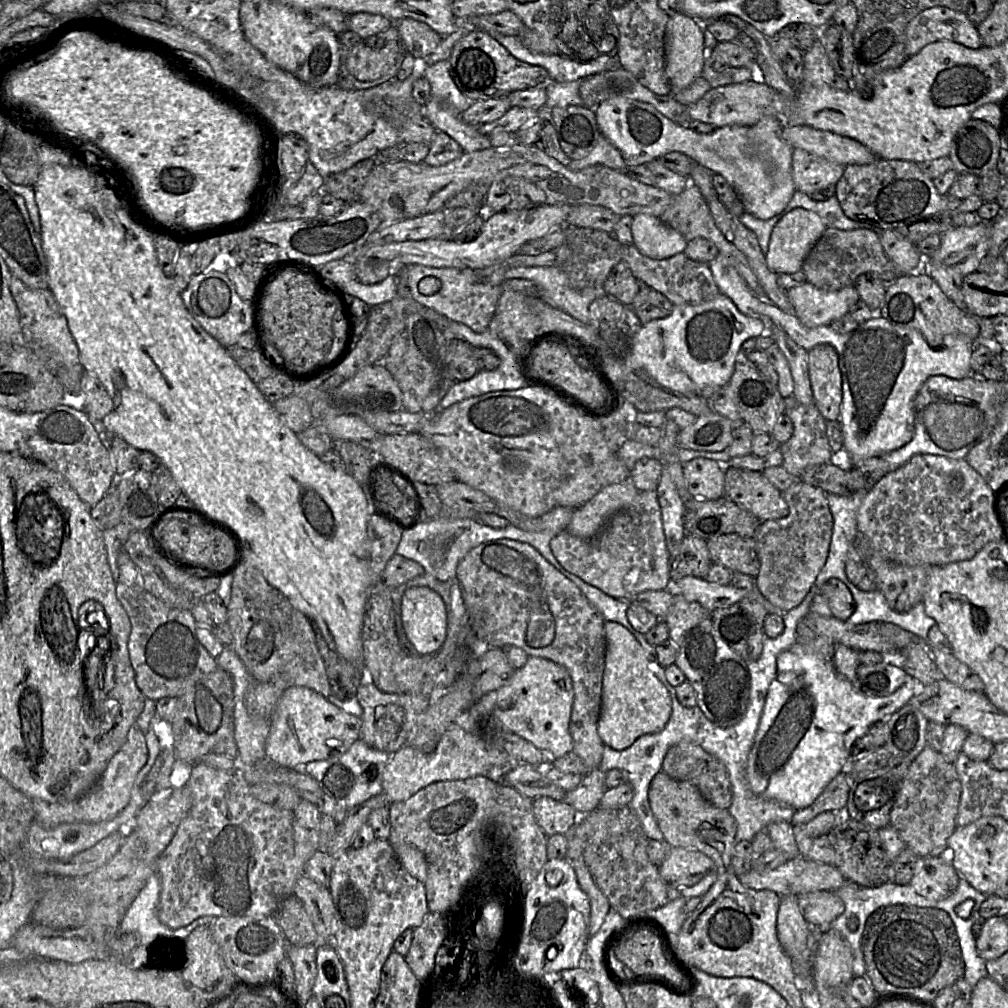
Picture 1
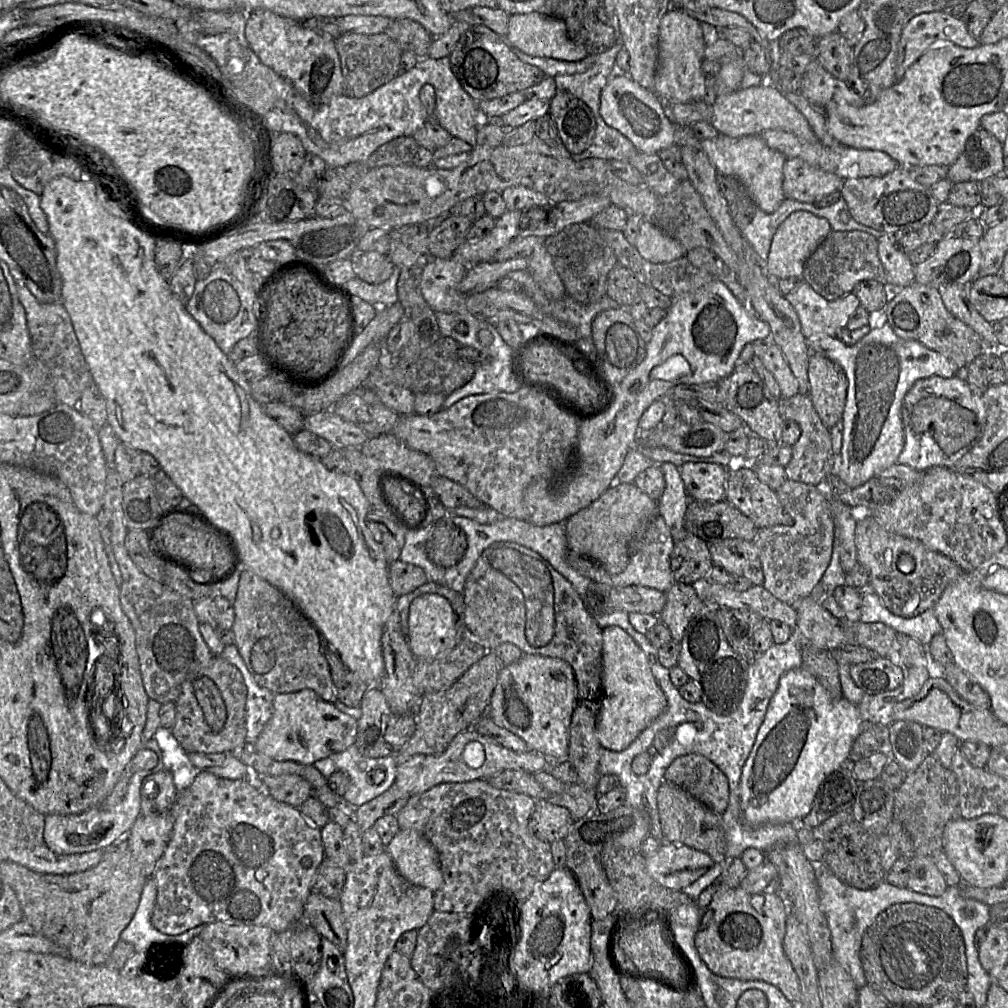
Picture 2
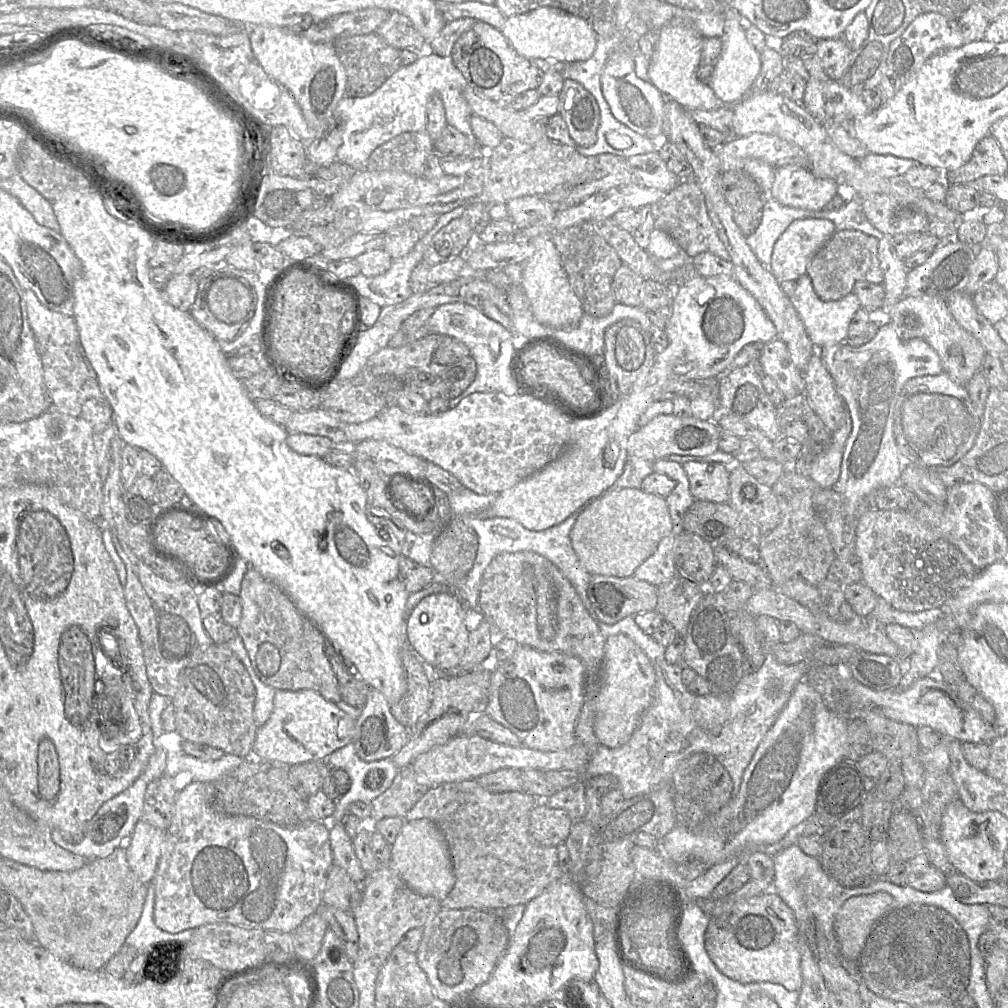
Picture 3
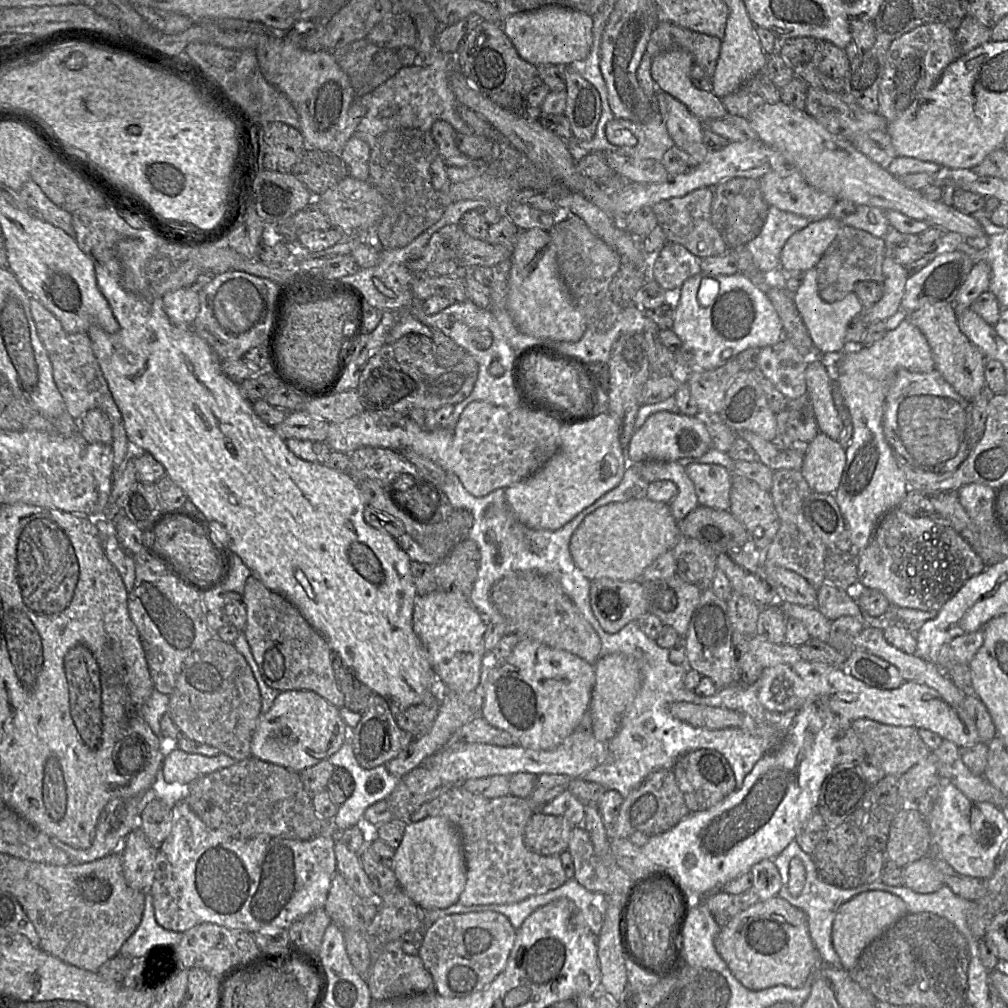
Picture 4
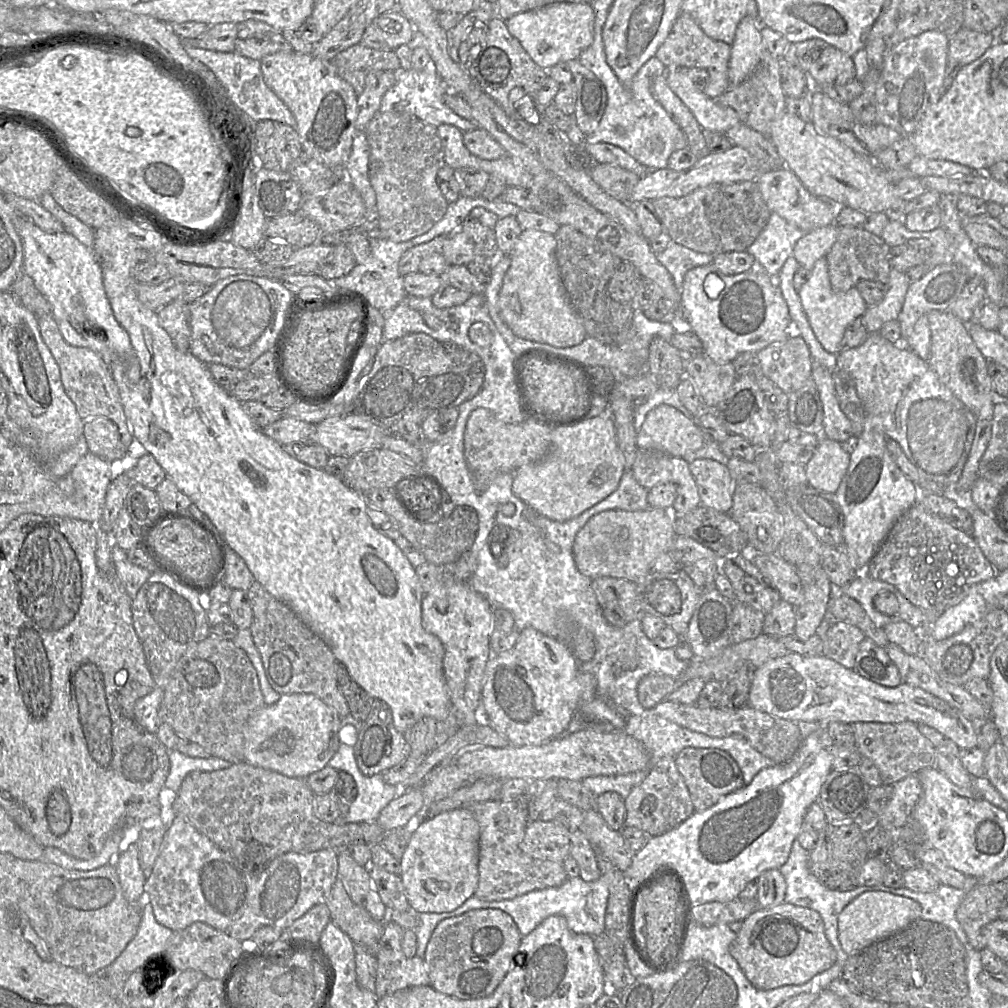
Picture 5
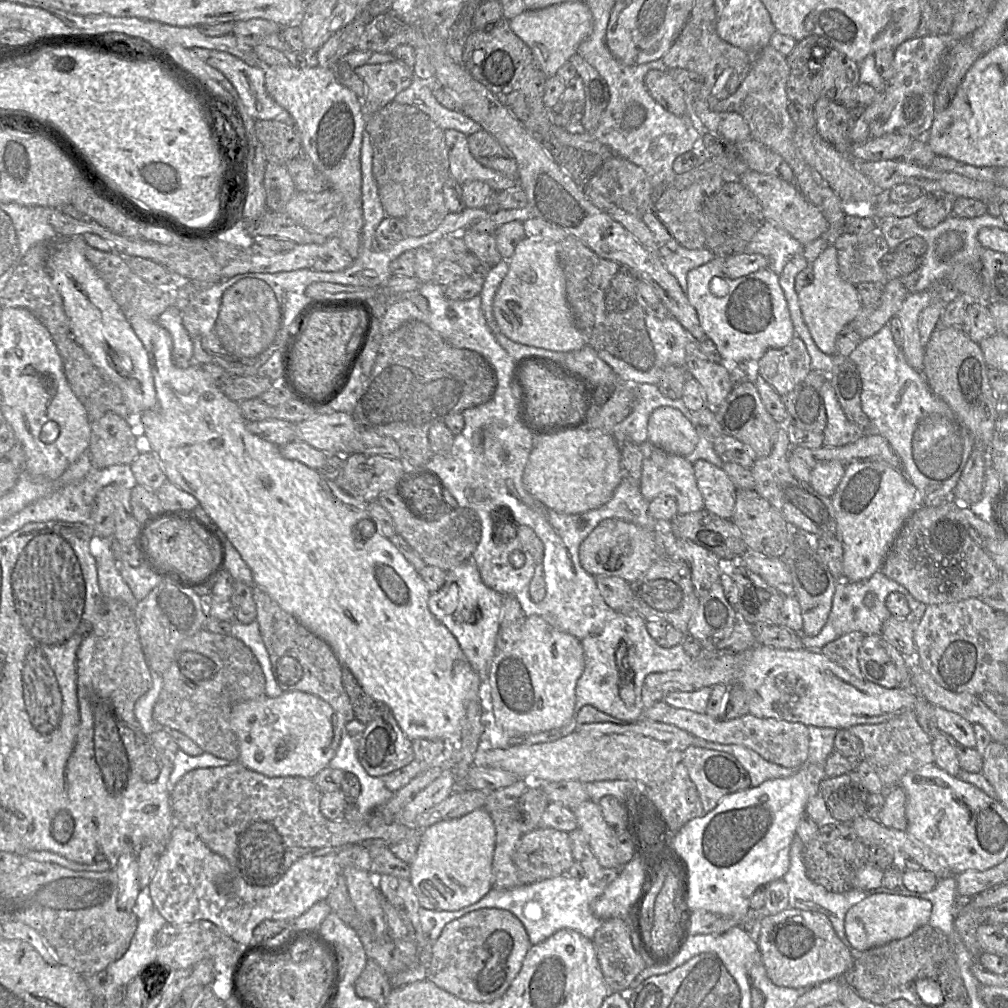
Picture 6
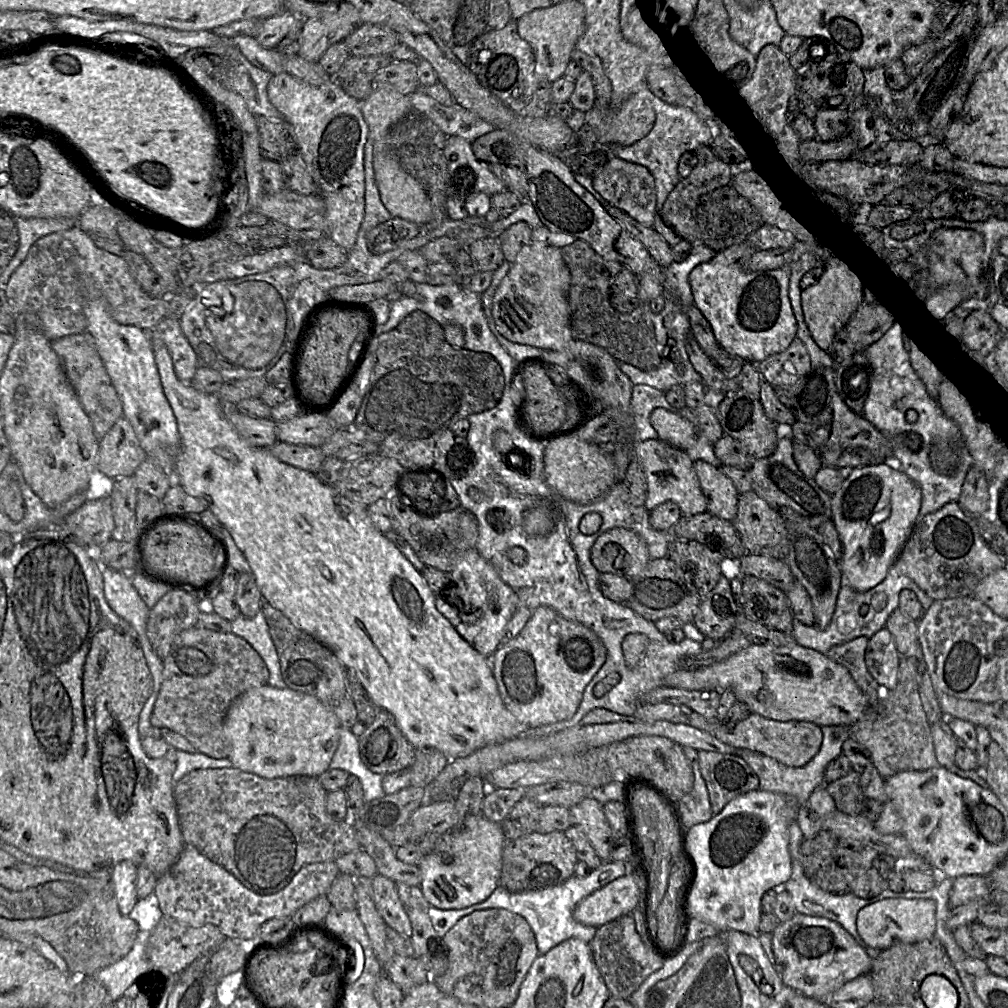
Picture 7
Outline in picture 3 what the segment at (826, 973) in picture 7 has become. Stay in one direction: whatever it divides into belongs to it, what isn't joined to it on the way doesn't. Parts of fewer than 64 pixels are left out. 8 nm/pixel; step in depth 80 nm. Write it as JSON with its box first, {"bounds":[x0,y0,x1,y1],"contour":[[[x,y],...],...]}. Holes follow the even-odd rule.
{"bounds":[705,892,802,992],"contour":[[[765,892],[761,895],[738,902],[715,902],[715,916],[710,917],[710,922],[705,932],[705,949],[716,965],[718,970],[730,979],[733,979],[741,984],[770,982],[780,984],[788,991],[800,992],[802,987],[802,975],[800,968],[800,951],[799,951],[800,930],[799,925],[792,910],[785,904],[785,902],[773,892]]]}

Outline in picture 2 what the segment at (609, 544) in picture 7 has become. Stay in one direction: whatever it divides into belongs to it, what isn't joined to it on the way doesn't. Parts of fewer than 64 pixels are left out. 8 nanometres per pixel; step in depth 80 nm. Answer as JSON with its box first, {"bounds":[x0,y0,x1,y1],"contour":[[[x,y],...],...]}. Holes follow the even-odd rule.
{"bounds":[566,483,658,575],"contour":[[[617,483],[609,487],[597,500],[581,509],[566,521],[566,539],[570,550],[587,557],[614,575],[625,570],[629,561],[629,545],[634,536],[643,530],[658,514],[658,503],[642,492],[634,483]]]}

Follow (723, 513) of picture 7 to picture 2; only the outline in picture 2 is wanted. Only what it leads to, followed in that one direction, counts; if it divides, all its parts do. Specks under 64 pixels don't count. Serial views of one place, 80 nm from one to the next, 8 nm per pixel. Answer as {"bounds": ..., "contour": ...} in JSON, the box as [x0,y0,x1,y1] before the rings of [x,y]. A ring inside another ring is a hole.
{"bounds":[680,462,728,501],"contour":[[[686,462],[680,469],[687,494],[702,501],[726,499],[728,468],[718,463]]]}

